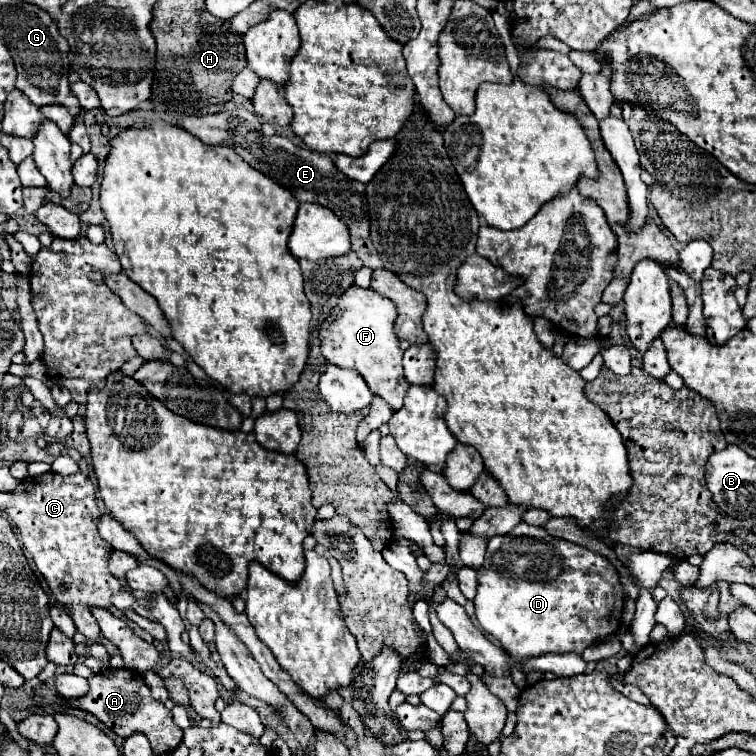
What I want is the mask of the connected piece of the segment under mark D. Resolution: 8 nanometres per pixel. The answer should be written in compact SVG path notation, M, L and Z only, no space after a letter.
M520 522L510 534L506 536L494 536L488 540L488 548L486 548L486 556L484 556L484 564L482 568L476 570L478 574L478 594L474 598L474 606L476 606L476 618L480 622L480 626L490 634L494 636L502 648L518 662L522 660L528 660L528 658L538 658L538 656L544 656L544 654L566 654L566 652L576 652L576 654L582 654L588 646L592 646L594 642L614 634L620 626L620 614L622 614L622 608L624 608L624 594L622 594L622 588L620 586L612 586L614 582L618 582L618 574L614 570L614 566L600 554L596 552L590 552L578 544L572 544L568 540L562 540L562 538L556 538L556 536L550 536L544 528L538 528L538 526L528 526L524 522Z

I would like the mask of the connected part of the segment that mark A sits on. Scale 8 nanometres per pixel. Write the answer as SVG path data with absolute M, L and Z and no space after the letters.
M104 670L100 674L94 674L90 680L90 692L86 692L84 696L78 696L76 700L66 700L64 696L60 696L52 684L40 684L34 688L34 696L36 696L36 704L38 706L52 706L52 704L68 704L72 708L84 710L92 716L96 716L106 728L110 728L114 734L118 734L120 738L132 736L136 732L142 732L144 736L148 736L154 754L166 754L166 752L174 752L180 742L182 742L182 730L174 724L170 710L164 708L162 702L154 700L148 686L144 684L144 678L140 672L134 670Z

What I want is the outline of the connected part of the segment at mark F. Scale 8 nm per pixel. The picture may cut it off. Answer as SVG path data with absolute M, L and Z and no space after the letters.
M350 288L340 296L338 306L332 310L330 320L326 320L320 328L320 350L326 362L338 368L352 368L360 372L366 380L368 388L388 402L388 406L398 412L404 406L404 394L410 384L404 380L402 372L402 350L398 346L398 338L394 332L396 322L396 306L392 300L380 296L378 292L364 288Z

